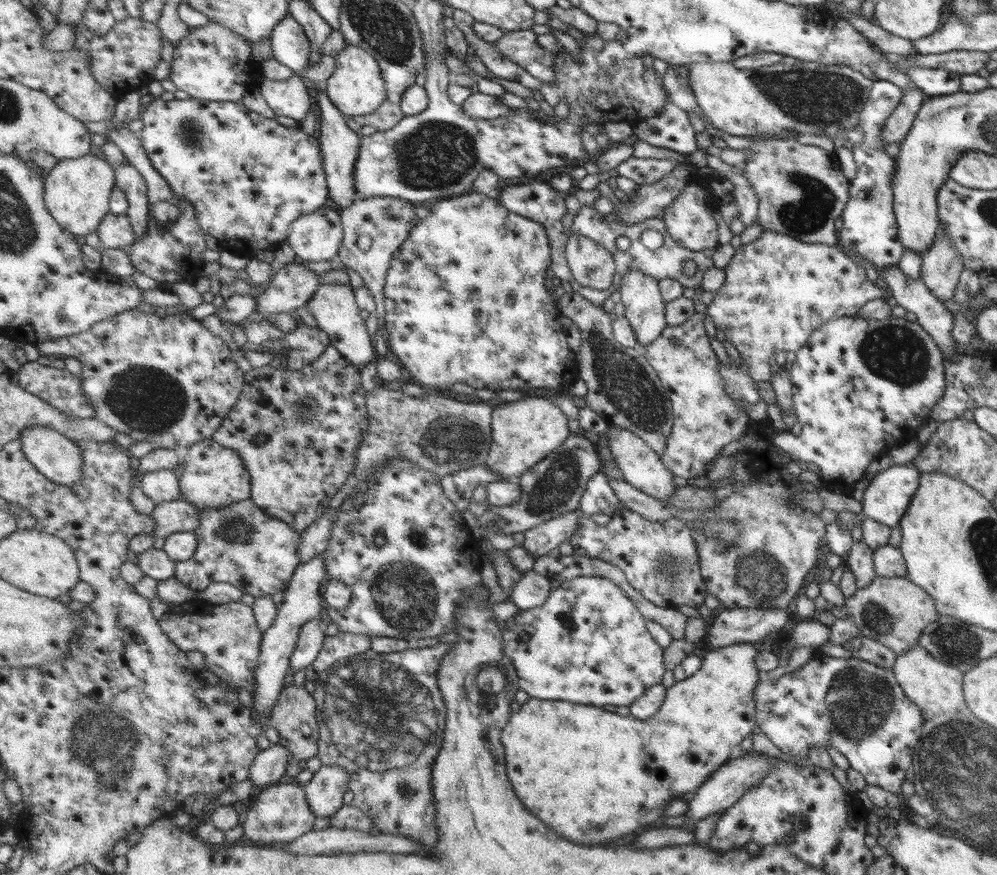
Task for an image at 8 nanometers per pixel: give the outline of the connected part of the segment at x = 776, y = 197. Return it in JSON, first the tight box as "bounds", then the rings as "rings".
{"bounds":[742,136,849,249],"rings":[[[791,136],[755,138],[746,150],[751,157],[742,164],[742,175],[748,180],[757,197],[756,220],[759,221],[759,225],[765,230],[783,233],[809,244],[826,244],[841,249],[833,222],[842,213],[849,195],[848,181],[839,170],[835,154],[831,151],[821,150],[817,146],[801,145]]]}

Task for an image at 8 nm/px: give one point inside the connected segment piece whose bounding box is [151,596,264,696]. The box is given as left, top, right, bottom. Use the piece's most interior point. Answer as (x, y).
(228, 635)

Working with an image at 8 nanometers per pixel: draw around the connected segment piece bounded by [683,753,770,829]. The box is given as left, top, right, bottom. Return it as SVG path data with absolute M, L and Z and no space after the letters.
M760 754L746 757L734 757L722 766L717 768L702 783L699 790L695 792L694 799L688 803L688 811L683 814L685 818L685 828L693 828L696 820L701 820L705 816L719 814L728 806L731 806L750 786L759 782L770 770L770 758L761 757Z

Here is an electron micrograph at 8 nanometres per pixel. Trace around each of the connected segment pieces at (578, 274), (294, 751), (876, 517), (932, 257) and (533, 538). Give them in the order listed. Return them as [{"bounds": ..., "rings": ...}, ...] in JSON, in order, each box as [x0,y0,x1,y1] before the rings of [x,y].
[{"bounds":[566,234,615,290],"rings":[[[574,234],[566,244],[566,257],[575,280],[583,286],[607,290],[615,280],[615,260],[607,248],[587,236]]]},{"bounds":[270,682,320,760],"rings":[[[293,682],[292,685],[284,687],[282,695],[270,713],[270,726],[279,734],[279,744],[287,747],[296,760],[311,758],[319,755],[320,721],[318,720],[318,704],[315,697],[303,685]]]},{"bounds":[860,464,920,528],"rings":[[[907,464],[893,465],[873,475],[860,502],[862,515],[889,528],[898,525],[919,486],[920,473]]]},{"bounds":[920,229,963,303],"rings":[[[939,229],[930,247],[920,252],[920,281],[942,303],[953,296],[963,263],[949,237]]]},{"bounds":[522,509,583,559],"rings":[[[578,509],[536,526],[525,532],[522,547],[537,559],[550,555],[579,530],[580,518],[583,514]]]}]

